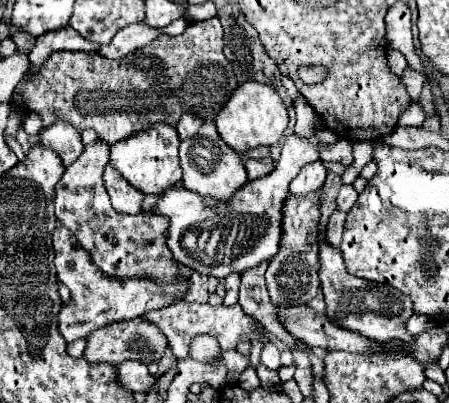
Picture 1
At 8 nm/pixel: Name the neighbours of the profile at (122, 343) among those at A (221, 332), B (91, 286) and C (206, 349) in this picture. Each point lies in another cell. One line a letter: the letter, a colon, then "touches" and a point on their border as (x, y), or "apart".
A: touches (158, 328)
B: touches (112, 323)
C: apart

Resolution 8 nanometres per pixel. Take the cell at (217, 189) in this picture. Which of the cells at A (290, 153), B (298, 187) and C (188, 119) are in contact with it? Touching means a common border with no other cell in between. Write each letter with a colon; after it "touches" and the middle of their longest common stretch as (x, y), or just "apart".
A: touches (210, 196)
B: apart
C: touches (193, 135)

